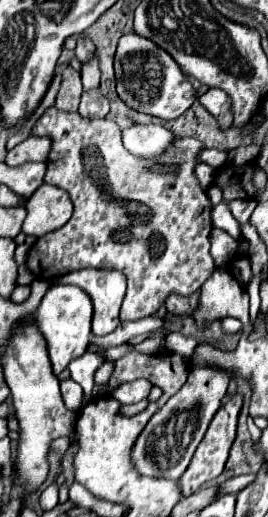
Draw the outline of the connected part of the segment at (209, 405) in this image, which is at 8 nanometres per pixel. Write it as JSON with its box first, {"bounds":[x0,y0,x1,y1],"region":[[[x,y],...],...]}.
{"bounds":[131,368,231,480],"region":[[[211,368],[191,370],[189,380],[183,384],[183,388],[155,412],[155,416],[147,422],[147,426],[143,428],[143,432],[139,434],[139,438],[131,448],[131,464],[141,476],[169,478],[169,480],[181,478],[181,474],[187,470],[191,462],[195,448],[203,440],[211,418],[221,406],[221,398],[227,392],[229,378],[231,378],[229,374]]]}

